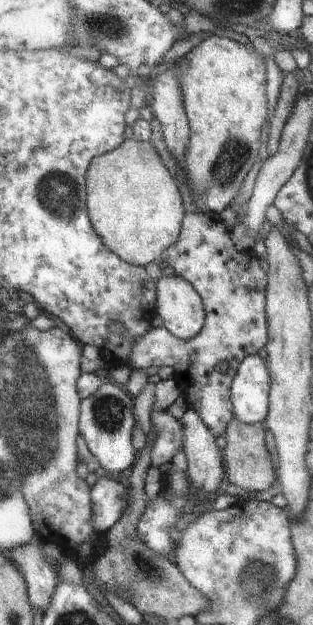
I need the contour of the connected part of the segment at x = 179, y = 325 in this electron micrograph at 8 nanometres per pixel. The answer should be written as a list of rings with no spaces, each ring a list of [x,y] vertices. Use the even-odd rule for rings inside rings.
[[[166,272],[158,280],[157,315],[175,340],[196,337],[204,328],[205,305],[201,295],[185,279]]]

